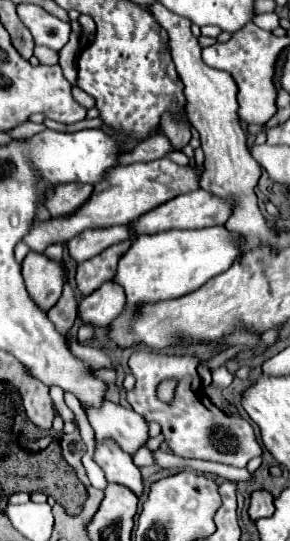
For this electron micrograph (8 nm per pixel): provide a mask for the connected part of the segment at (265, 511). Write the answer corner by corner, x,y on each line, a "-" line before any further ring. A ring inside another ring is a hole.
255,490
251,494
251,506
247,508
247,514
253,522
257,522
259,518
267,518
273,514
273,496
269,492
263,490

